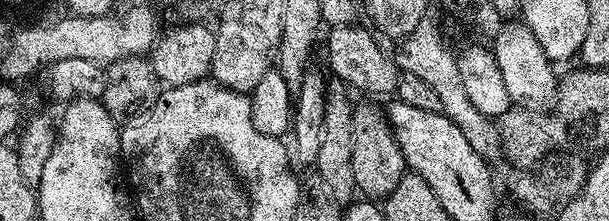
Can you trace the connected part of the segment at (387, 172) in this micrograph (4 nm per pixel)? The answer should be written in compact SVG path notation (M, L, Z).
M356 103L353 108L353 178L355 187L371 202L386 200L393 190L397 190L397 182L408 171L401 146L391 128L384 109L375 104Z

